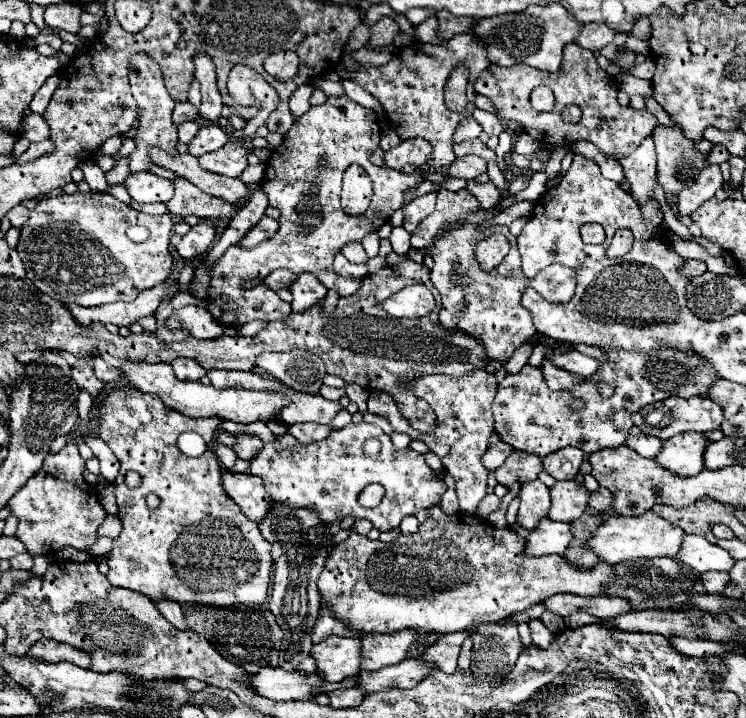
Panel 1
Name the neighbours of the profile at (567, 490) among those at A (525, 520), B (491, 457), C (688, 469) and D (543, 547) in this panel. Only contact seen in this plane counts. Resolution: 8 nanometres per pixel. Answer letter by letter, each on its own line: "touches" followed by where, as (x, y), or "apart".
A: touches (550, 503)
B: apart
C: apart
D: touches (559, 520)

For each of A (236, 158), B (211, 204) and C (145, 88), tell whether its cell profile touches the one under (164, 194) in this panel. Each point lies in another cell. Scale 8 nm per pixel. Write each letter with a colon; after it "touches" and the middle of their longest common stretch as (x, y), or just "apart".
A: apart
B: touches (173, 193)
C: touches (139, 171)

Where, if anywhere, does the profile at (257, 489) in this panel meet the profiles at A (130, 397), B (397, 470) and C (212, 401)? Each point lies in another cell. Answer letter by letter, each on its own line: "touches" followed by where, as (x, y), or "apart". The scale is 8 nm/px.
A: touches (233, 500)
B: touches (263, 484)
C: apart

